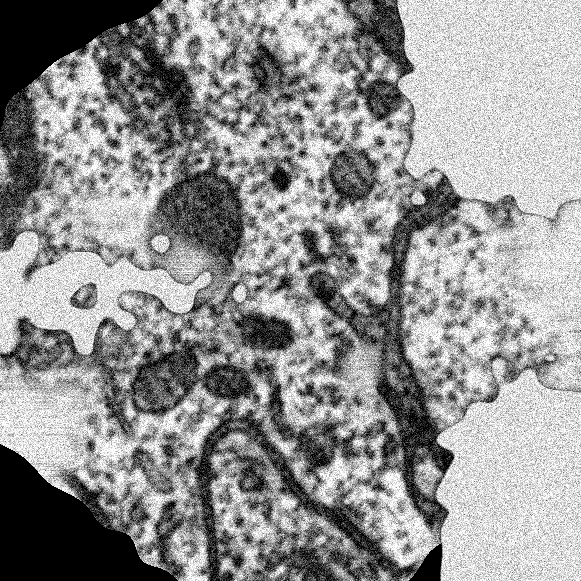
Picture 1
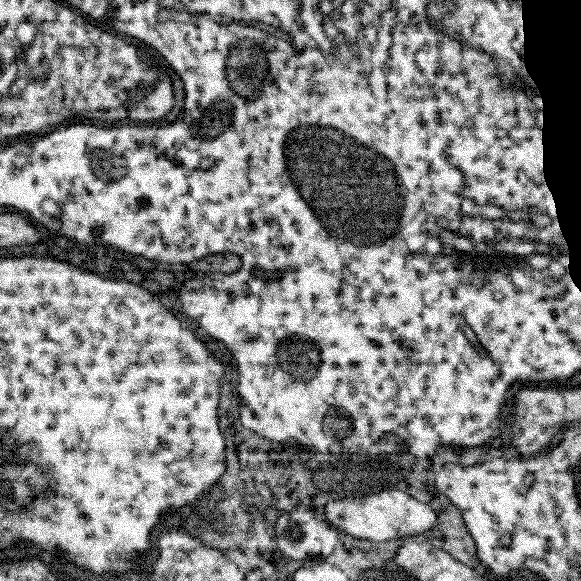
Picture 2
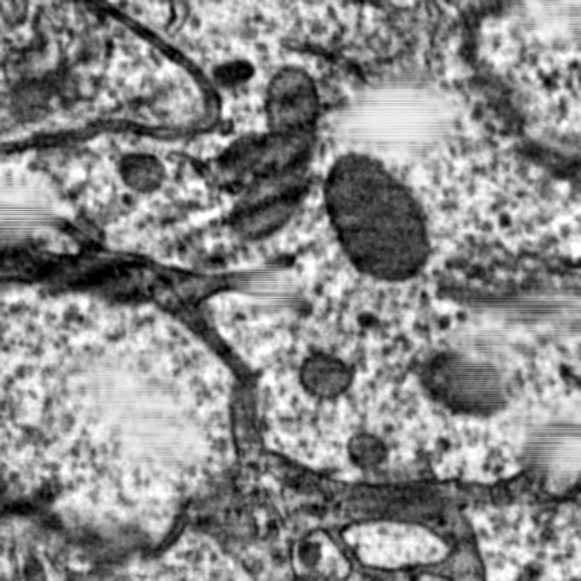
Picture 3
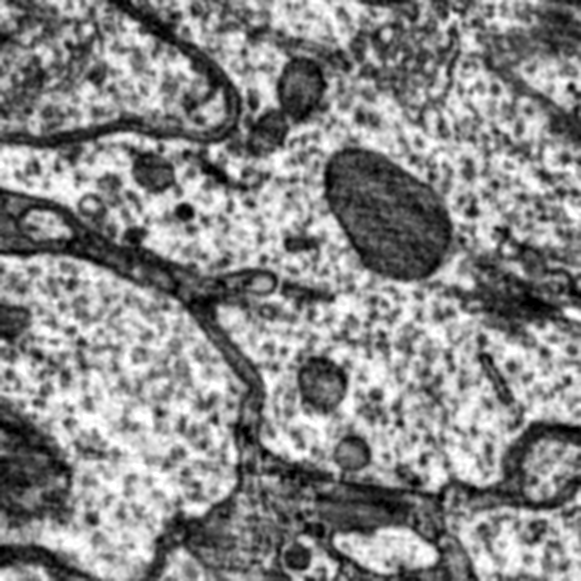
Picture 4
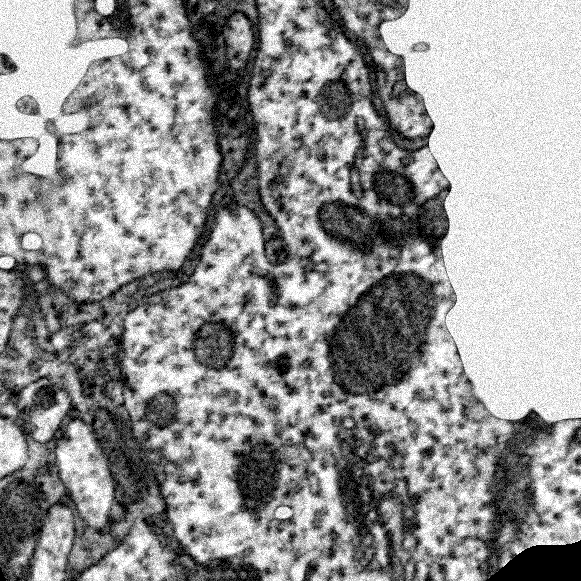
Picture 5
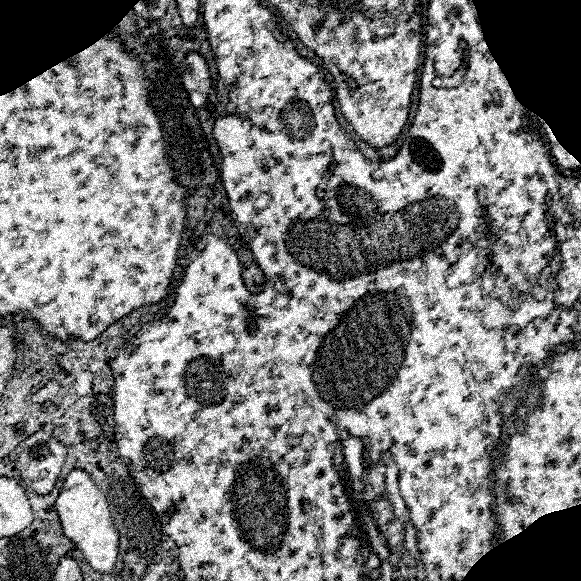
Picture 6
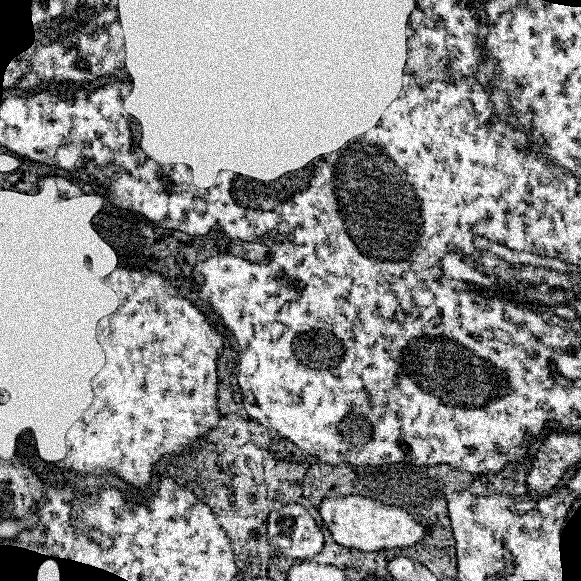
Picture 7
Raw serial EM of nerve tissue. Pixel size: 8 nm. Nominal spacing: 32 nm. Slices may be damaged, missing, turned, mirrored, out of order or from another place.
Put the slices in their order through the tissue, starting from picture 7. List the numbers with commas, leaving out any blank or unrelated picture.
7, 6, 3, 5, 1, 2, 4

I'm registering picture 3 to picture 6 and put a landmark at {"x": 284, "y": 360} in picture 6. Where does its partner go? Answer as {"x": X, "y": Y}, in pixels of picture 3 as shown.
{"x": 345, "y": 295}

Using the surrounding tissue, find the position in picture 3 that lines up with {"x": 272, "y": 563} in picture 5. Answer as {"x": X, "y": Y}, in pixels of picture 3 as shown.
{"x": 548, "y": 405}

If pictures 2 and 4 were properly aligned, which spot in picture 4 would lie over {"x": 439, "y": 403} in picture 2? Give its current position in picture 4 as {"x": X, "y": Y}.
{"x": 456, "y": 444}

